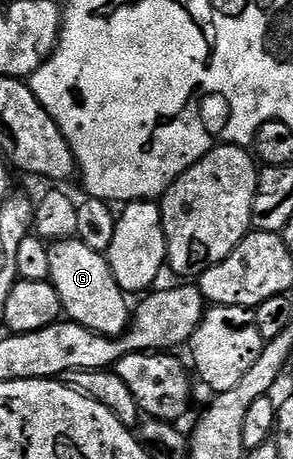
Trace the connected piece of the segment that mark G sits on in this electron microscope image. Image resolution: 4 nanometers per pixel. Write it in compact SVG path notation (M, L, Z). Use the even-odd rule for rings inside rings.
M78 237L53 242L49 245L48 251L50 281L58 292L61 304L64 305L64 314L80 326L93 330L95 334L119 338L130 321L129 299L118 280L114 280L114 272L110 272L107 257L93 248L88 248Z

